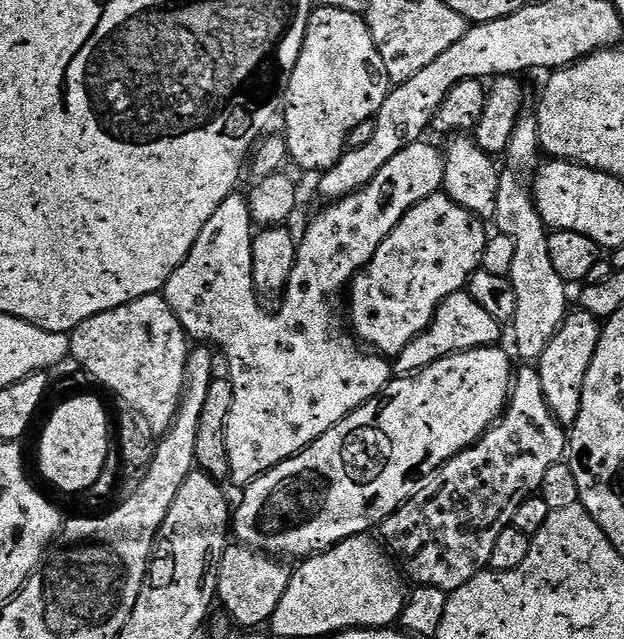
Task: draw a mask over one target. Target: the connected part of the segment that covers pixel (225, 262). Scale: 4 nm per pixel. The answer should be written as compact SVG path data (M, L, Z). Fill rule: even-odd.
M417 142L406 146L398 154L394 154L394 158L390 158L390 162L386 162L382 166L382 170L378 170L378 174L374 174L374 178L364 188L358 188L355 192L351 192L348 196L341 196L329 206L325 212L320 212L308 224L308 229L304 232L304 237L299 237L298 247L296 248L295 264L292 268L290 283L283 291L283 299L278 304L278 310L271 316L268 311L262 307L260 297L257 296L256 288L252 283L252 239L254 235L254 223L249 212L249 207L243 195L231 194L222 203L217 205L212 211L211 218L202 226L196 241L194 242L188 255L184 260L168 275L168 280L162 289L164 300L170 306L170 310L178 318L178 322L183 326L184 331L188 333L193 341L199 342L204 346L211 346L213 349L220 348L220 352L224 355L224 360L228 363L228 373L226 379L232 385L232 405L230 406L230 414L228 421L224 427L224 442L226 454L228 455L228 466L230 469L231 483L240 484L239 486L247 486L253 480L259 478L263 472L269 472L274 466L278 466L284 460L288 460L292 456L296 456L306 446L313 444L318 438L322 438L322 434L326 434L326 430L330 430L338 422L342 422L342 418L346 418L355 408L362 407L368 400L373 400L380 391L388 385L394 378L394 368L387 359L381 358L376 354L368 354L372 356L363 356L356 349L357 341L351 335L340 336L340 332L336 329L336 312L332 309L332 299L339 294L340 291L347 289L351 285L355 275L368 265L374 258L374 254L378 250L378 246L382 246L384 239L391 234L394 226L398 226L401 218L412 209L418 202L425 200L427 196L439 193L441 191L445 169L442 167L442 156L435 152L430 145L425 142Z

